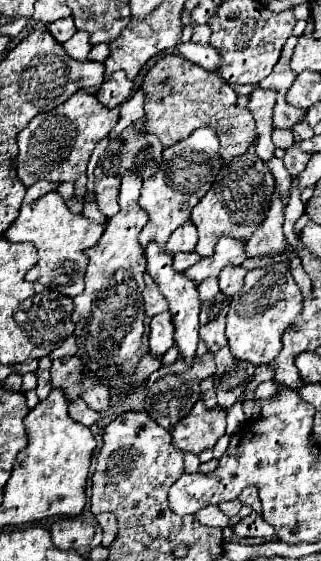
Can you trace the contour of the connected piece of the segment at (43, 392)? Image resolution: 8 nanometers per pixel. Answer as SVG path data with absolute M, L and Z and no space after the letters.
M42 371L42 373L38 375L38 387L36 387L36 393L38 393L40 401L48 397L50 389L52 389L52 383L50 383L50 373L48 373L48 371Z

